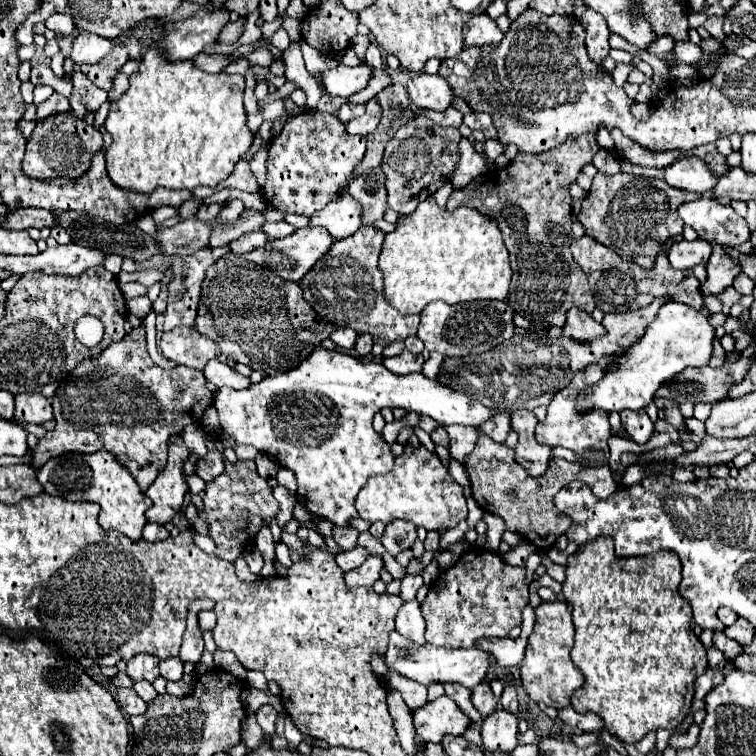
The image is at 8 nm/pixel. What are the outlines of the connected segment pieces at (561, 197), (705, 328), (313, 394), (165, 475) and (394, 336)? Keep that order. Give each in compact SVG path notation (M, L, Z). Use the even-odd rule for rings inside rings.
M584 134L584 136L570 136L566 142L560 146L540 152L540 154L524 154L518 152L516 158L504 166L504 168L494 168L488 170L486 174L480 174L474 178L468 186L454 190L450 200L448 200L448 210L456 210L458 206L470 206L476 208L478 212L494 218L498 222L498 228L504 236L504 242L510 252L510 264L512 264L512 284L510 284L510 296L508 304L514 308L514 312L522 314L534 324L548 324L548 326L558 326L562 328L566 322L566 312L576 306L588 314L596 308L596 302L592 298L588 278L580 266L576 266L576 260L572 258L570 244L572 244L572 198L568 194L568 184L576 180L578 172L582 170L584 164L592 162L594 154L598 152L596 136L594 134Z
M666 302L660 308L656 320L646 328L644 338L626 350L626 358L620 360L618 370L606 368L604 378L580 396L578 408L602 408L606 412L620 412L624 408L642 410L654 398L652 394L664 380L688 366L706 366L712 354L712 342L716 338L710 316L712 314L706 306L694 310L682 302Z
M316 346L316 350L312 350L312 354L298 368L280 372L276 376L266 376L246 390L220 388L214 398L214 406L226 434L234 436L238 444L252 444L260 452L276 456L282 466L296 474L298 502L302 502L310 514L326 518L336 526L350 526L350 520L358 518L354 498L368 482L368 478L376 474L388 474L392 470L394 454L390 452L390 444L372 428L372 418L376 412L386 406L406 406L408 412L420 410L424 412L424 416L430 416L438 424L462 426L480 426L494 414L494 410L482 406L470 396L454 392L442 382L430 380L420 372L396 376L384 364L362 362L352 354L326 350L322 346Z
M174 438L174 442L170 444L170 458L166 468L160 472L156 482L152 482L152 486L146 490L146 496L154 502L152 508L146 512L150 522L168 524L182 510L184 494L188 490L184 480L183 463L189 454L182 438Z
M360 226L360 230L356 230L356 234L336 242L332 246L332 250L328 254L324 254L324 258L320 258L316 262L316 266L300 280L302 288L304 288L304 298L310 302L310 306L332 326L336 328L354 328L358 334L372 334L374 344L380 346L388 346L396 340L406 340L408 336L416 336L416 328L420 318L418 316L402 316L398 314L398 310L394 310L386 298L384 298L384 290L382 290L382 270L378 268L378 256L382 250L382 242L384 242L386 232L372 226Z

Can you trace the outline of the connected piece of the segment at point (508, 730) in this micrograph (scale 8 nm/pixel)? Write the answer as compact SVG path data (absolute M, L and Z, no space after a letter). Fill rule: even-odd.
M496 710L482 722L484 748L492 752L512 752L518 744L518 718L506 710Z

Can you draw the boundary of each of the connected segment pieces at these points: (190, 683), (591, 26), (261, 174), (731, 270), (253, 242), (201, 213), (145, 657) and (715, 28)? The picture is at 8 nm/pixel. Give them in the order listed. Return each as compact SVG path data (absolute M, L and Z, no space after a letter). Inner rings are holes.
M184 674L180 682L168 682L166 692L172 696L186 696L190 694L194 688L194 676L192 674Z
M576 4L574 8L574 16L582 22L582 26L586 28L586 48L590 58L600 64L602 58L608 56L608 36L610 30L604 22L604 18L600 14L596 14L596 10L588 10L588 6L580 6Z
M262 144L260 150L252 156L250 160L250 168L252 168L252 174L256 176L260 188L264 186L264 180L266 180L266 164L268 164L268 144Z
M712 244L714 252L708 260L708 266L706 266L706 280L700 284L700 292L702 296L710 296L710 294L720 294L724 292L736 274L740 274L740 264L730 258L728 254L724 254L724 248L718 246L718 244Z
M256 230L256 232L248 232L248 234L240 236L238 240L230 242L230 250L234 254L244 254L244 252L252 252L260 246L266 246L266 242L268 242L268 236L262 230Z
M204 204L204 206L200 206L198 208L198 214L196 214L196 218L198 220L202 220L202 222L210 222L210 220L214 220L216 216L218 216L218 212L222 210L222 206L220 204Z
M138 654L128 662L126 674L136 682L136 680L148 680L154 682L160 676L158 670L158 658L150 654Z
M710 16L710 18L704 22L704 28L706 28L706 30L710 32L710 36L716 38L718 42L724 42L724 38L726 38L726 34L724 34L724 30L722 30L722 22L724 22L722 16Z

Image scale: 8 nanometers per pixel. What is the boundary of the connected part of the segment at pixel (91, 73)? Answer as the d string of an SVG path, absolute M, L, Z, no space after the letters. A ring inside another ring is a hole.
M114 54L110 60L112 62L106 64L106 66L102 66L102 64L98 64L98 66L82 66L80 70L84 72L84 76L92 84L96 84L102 90L110 90L112 88L112 78L114 78L116 70L120 70L120 66L124 66L128 56L126 54Z

